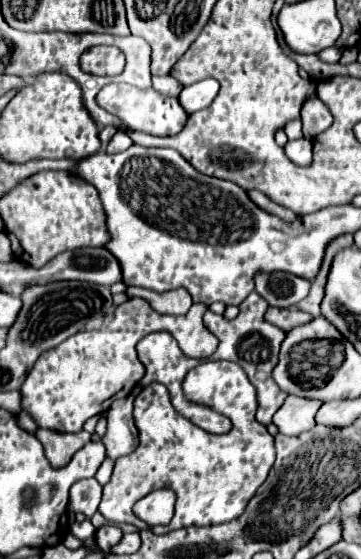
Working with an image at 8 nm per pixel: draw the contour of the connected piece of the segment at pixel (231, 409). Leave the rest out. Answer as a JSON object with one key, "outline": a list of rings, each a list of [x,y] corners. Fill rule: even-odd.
{"outline":[[[226,360],[203,362],[198,368],[188,372],[188,376],[184,380],[184,394],[188,400],[206,404],[206,406],[214,408],[216,412],[227,416],[232,423],[231,430],[222,436],[204,432],[202,428],[198,428],[196,424],[192,424],[190,420],[186,420],[184,416],[180,416],[174,410],[166,386],[162,386],[158,382],[152,382],[150,386],[146,386],[146,392],[140,392],[134,400],[134,422],[140,432],[138,450],[116,460],[114,474],[112,474],[110,482],[104,486],[104,496],[102,496],[98,510],[106,520],[110,520],[114,524],[132,524],[138,530],[146,530],[148,524],[132,512],[132,506],[136,504],[136,500],[144,498],[146,494],[150,494],[154,490],[170,488],[176,494],[174,518],[168,526],[154,526],[152,528],[154,534],[168,534],[172,530],[186,528],[186,526],[222,524],[222,522],[228,522],[228,520],[240,516],[244,512],[246,504],[250,502],[250,498],[254,496],[254,492],[258,490],[258,486],[265,482],[276,459],[274,438],[268,434],[266,426],[256,420],[258,407],[256,389],[250,384],[244,370],[238,364]]]}

